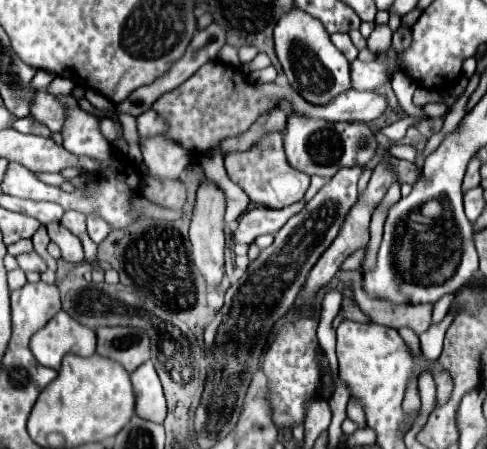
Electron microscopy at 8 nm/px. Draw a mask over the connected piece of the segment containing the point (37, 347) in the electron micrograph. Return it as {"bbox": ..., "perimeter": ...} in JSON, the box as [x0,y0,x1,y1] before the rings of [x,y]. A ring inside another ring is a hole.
{"bbox":[30,311,96,371],"perimeter":[[[60,311],[32,335],[30,351],[40,365],[58,371],[66,353],[90,357],[96,351],[96,333],[94,329],[76,323],[66,311]]]}

